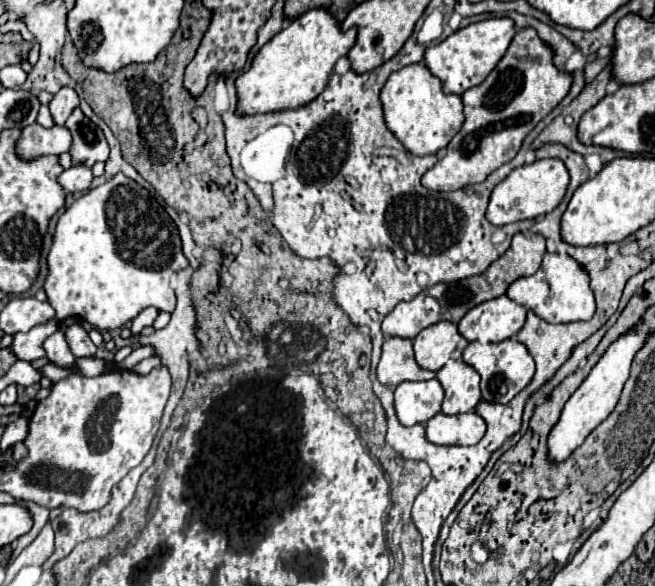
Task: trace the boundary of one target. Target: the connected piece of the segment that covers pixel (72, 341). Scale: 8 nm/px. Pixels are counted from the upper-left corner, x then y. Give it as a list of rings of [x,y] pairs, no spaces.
[[[71,324],[65,332],[67,342],[71,352],[75,354],[75,358],[91,358],[97,352],[97,346],[91,342],[89,334],[81,328],[81,324]]]

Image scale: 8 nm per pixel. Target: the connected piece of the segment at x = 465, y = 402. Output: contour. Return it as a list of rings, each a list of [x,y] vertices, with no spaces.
[[[453,360],[445,364],[435,378],[441,382],[445,390],[445,398],[441,406],[443,414],[453,416],[475,410],[475,406],[481,400],[481,390],[479,390],[477,372],[469,364],[465,364],[463,360]]]

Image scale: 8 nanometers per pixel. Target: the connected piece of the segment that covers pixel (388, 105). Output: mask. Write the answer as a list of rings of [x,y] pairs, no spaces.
[[[419,62],[405,66],[389,76],[381,88],[381,104],[385,110],[385,124],[397,136],[397,140],[413,156],[435,154],[445,148],[463,124],[463,102],[461,96],[443,94],[441,80]]]

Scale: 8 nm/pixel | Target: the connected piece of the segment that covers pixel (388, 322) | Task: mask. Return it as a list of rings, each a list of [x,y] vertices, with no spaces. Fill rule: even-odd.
[[[515,234],[513,242],[509,246],[509,250],[497,260],[493,262],[485,274],[479,276],[471,276],[471,278],[463,278],[451,284],[435,284],[431,288],[427,288],[425,292],[421,292],[417,298],[413,298],[411,302],[401,302],[395,306],[393,312],[387,314],[387,318],[381,324],[383,336],[399,336],[399,338],[409,338],[413,340],[423,328],[447,320],[457,324],[471,308],[475,308],[477,304],[483,304],[487,300],[499,298],[507,292],[507,288],[525,276],[535,274],[541,268],[541,258],[545,254],[545,238],[543,236],[523,236],[523,234]]]

